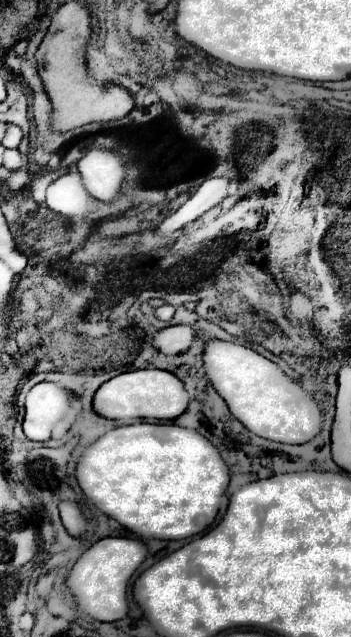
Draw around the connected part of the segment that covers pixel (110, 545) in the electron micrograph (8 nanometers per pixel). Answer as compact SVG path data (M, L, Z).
M108 537L94 543L70 571L66 585L72 591L78 607L98 621L118 621L124 619L130 611L128 601L128 583L138 567L148 557L148 545L132 537Z

